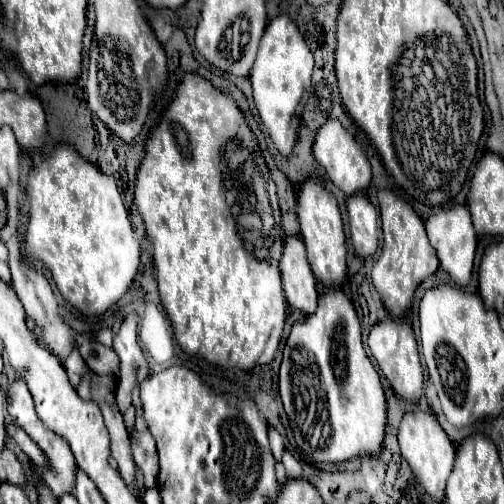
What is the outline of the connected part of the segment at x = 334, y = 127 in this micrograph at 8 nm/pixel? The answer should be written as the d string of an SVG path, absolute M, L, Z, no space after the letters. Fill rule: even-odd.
M326 121L316 135L314 147L312 147L314 159L316 163L326 171L328 179L346 195L354 195L354 193L364 193L370 185L372 179L372 169L370 163L362 151L362 147L354 141L354 137L338 123L338 121Z

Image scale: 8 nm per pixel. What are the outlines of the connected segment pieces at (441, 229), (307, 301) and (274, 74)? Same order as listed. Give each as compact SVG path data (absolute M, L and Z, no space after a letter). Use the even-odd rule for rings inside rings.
M460 205L436 209L426 221L426 233L428 233L430 245L436 249L440 267L454 279L456 285L460 287L468 285L472 277L472 265L474 265L474 253L476 253L476 233L472 229L472 219L468 217L468 209Z
M288 237L284 243L284 253L280 259L282 287L290 307L312 315L318 301L318 285L310 271L306 249L300 237Z
M278 15L276 19L272 19L260 41L256 61L250 73L250 83L252 83L254 105L258 109L262 125L266 127L278 153L284 157L292 155L294 143L298 139L298 127L292 125L292 119L296 115L296 109L300 107L304 85L308 85L312 67L314 67L312 53L304 37L300 37L296 23L288 15Z

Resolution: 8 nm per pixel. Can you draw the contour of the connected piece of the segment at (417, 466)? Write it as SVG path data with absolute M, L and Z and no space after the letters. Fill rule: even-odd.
M418 411L418 413L406 413L402 417L400 429L398 429L398 443L402 457L408 461L412 473L416 479L422 483L426 493L436 499L444 501L444 489L446 489L446 479L452 471L454 465L454 445L448 439L448 435L442 431L442 427L436 421L436 415L432 411Z

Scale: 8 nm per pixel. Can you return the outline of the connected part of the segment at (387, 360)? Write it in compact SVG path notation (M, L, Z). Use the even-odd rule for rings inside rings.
M386 317L384 321L376 323L368 335L368 349L370 349L370 355L374 357L374 361L378 363L382 375L392 385L394 393L404 401L416 403L422 393L424 375L422 375L418 345L416 345L414 331L412 331L410 323L406 319L394 319L394 317Z

